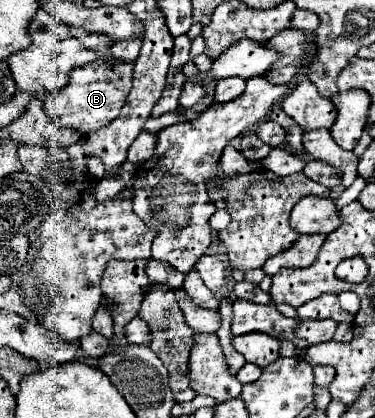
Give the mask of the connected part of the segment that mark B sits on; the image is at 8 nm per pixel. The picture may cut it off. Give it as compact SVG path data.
M71 29L71 35L79 37L85 47L95 49L107 61L95 61L73 69L67 87L53 93L53 95L47 95L47 99L43 101L43 107L59 127L73 127L73 129L79 129L83 135L87 135L89 131L95 131L95 129L107 125L109 121L113 121L119 115L119 111L125 105L125 99L132 88L134 65L113 59L109 55L109 47L114 41L104 35L85 29Z

